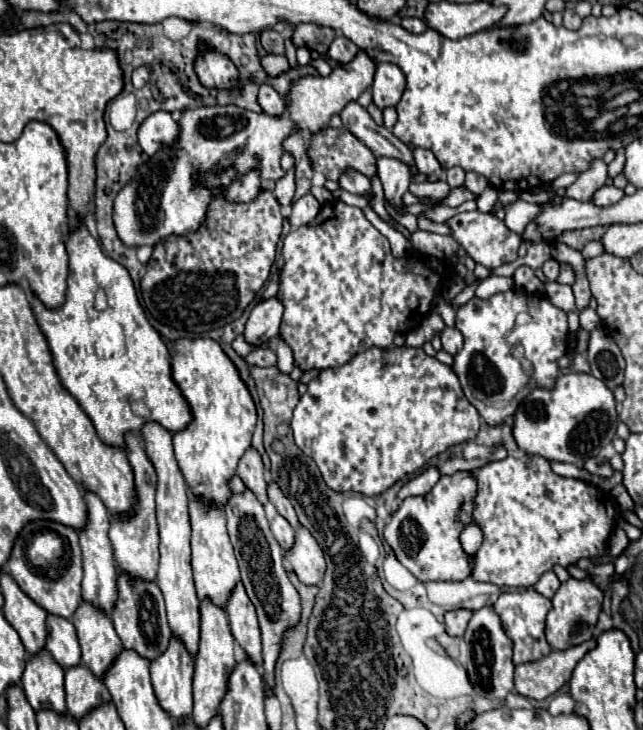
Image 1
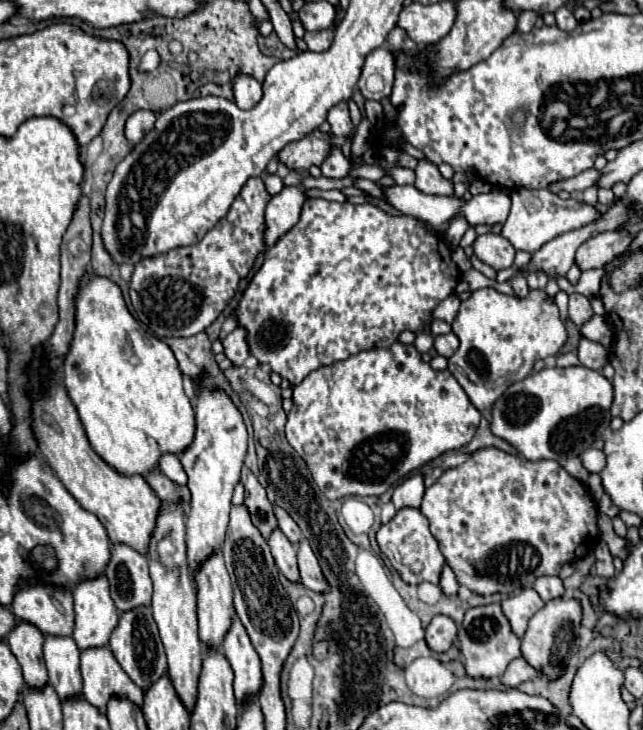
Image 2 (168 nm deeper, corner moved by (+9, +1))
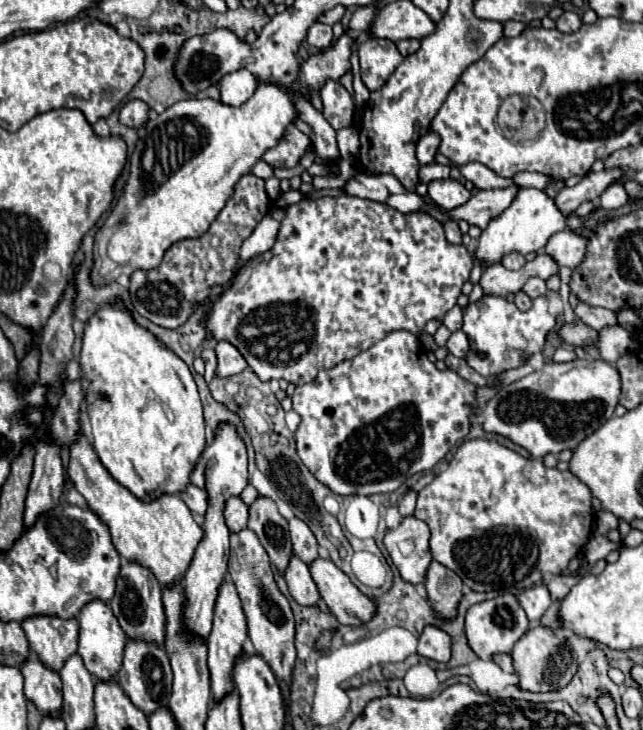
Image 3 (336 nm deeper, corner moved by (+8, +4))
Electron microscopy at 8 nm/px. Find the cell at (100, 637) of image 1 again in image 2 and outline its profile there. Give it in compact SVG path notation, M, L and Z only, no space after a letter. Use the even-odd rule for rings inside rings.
M108 646L86 648L80 652L80 670L82 670L82 694L84 698L106 710L110 694L126 696L138 706L142 706L142 688L130 682L128 674L122 670Z

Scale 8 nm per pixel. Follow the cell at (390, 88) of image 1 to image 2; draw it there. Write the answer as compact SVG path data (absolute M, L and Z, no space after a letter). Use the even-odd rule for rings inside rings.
M378 48L374 52L370 52L366 56L364 68L362 68L362 76L358 80L360 92L366 100L382 100L388 98L392 92L392 84L394 84L394 56L390 54L388 48ZM370 74L380 74L384 78L384 90L380 94L372 94L366 90L366 80Z

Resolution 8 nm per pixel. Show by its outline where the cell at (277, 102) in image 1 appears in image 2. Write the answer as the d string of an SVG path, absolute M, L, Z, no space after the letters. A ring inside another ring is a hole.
M240 74L234 80L234 100L246 110L250 106L256 106L262 100L262 84L246 74Z

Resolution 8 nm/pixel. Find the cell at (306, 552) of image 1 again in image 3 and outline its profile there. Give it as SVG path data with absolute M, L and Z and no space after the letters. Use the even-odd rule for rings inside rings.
M315 559L309 569L325 605L339 623L359 627L375 617L377 605L363 595L337 565L327 559Z

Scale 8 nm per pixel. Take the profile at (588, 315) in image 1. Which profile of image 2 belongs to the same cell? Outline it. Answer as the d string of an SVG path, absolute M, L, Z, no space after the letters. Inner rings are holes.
M592 316L590 320L586 320L582 326L580 326L580 332L582 336L586 336L588 340L594 340L594 342L600 342L604 344L606 348L612 346L612 330L610 330L610 324L606 322L604 316Z

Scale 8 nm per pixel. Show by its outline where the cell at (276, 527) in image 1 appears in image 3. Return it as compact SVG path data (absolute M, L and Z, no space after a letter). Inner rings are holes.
M297 555L291 557L291 563L285 571L285 581L291 597L299 605L319 605L321 595L317 591L317 585L309 573L309 567Z

